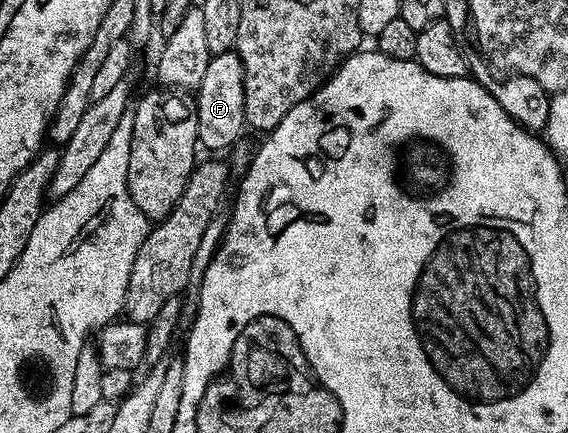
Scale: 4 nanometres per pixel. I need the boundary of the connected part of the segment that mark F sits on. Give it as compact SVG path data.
M232 51L214 54L209 67L205 67L205 75L201 78L198 89L194 90L193 96L197 107L199 145L207 149L230 150L247 125L243 94L243 64L238 53Z

